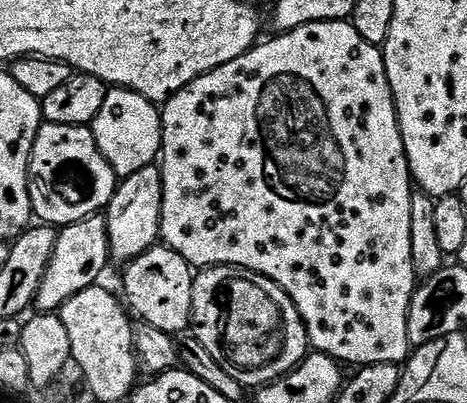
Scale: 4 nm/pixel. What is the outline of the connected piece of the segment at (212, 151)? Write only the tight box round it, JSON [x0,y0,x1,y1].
[158,20,418,367]

